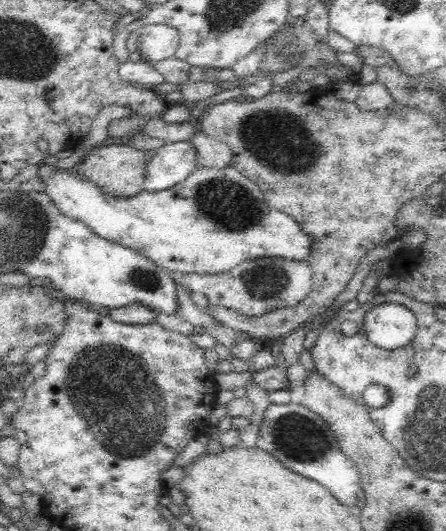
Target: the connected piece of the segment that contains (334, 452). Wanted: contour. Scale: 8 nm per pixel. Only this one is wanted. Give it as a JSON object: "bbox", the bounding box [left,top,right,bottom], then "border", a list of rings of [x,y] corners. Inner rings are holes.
{"bbox":[256,400,361,509],"border":[[[298,400],[285,405],[269,405],[260,422],[256,445],[275,456],[291,471],[327,487],[327,491],[349,509],[359,504],[357,491],[361,490],[360,475],[355,462],[341,451],[334,431],[326,421],[314,411],[300,405]]]}

